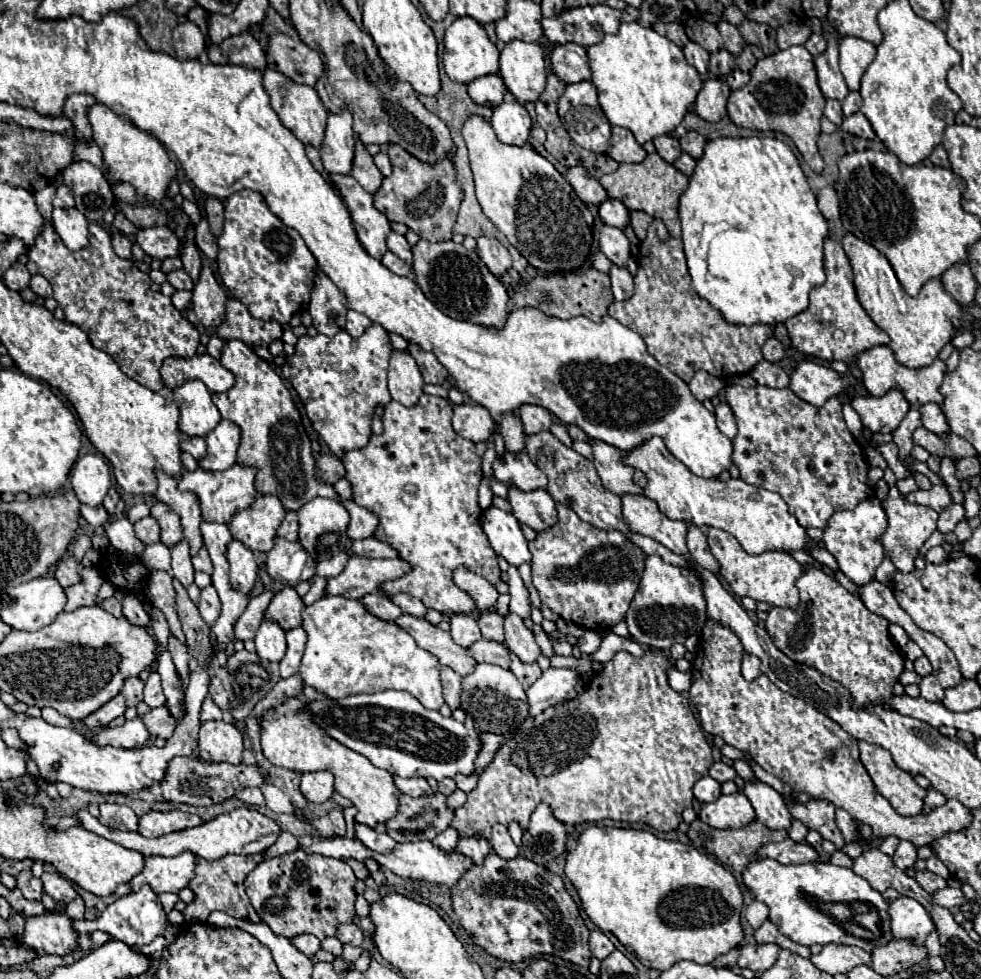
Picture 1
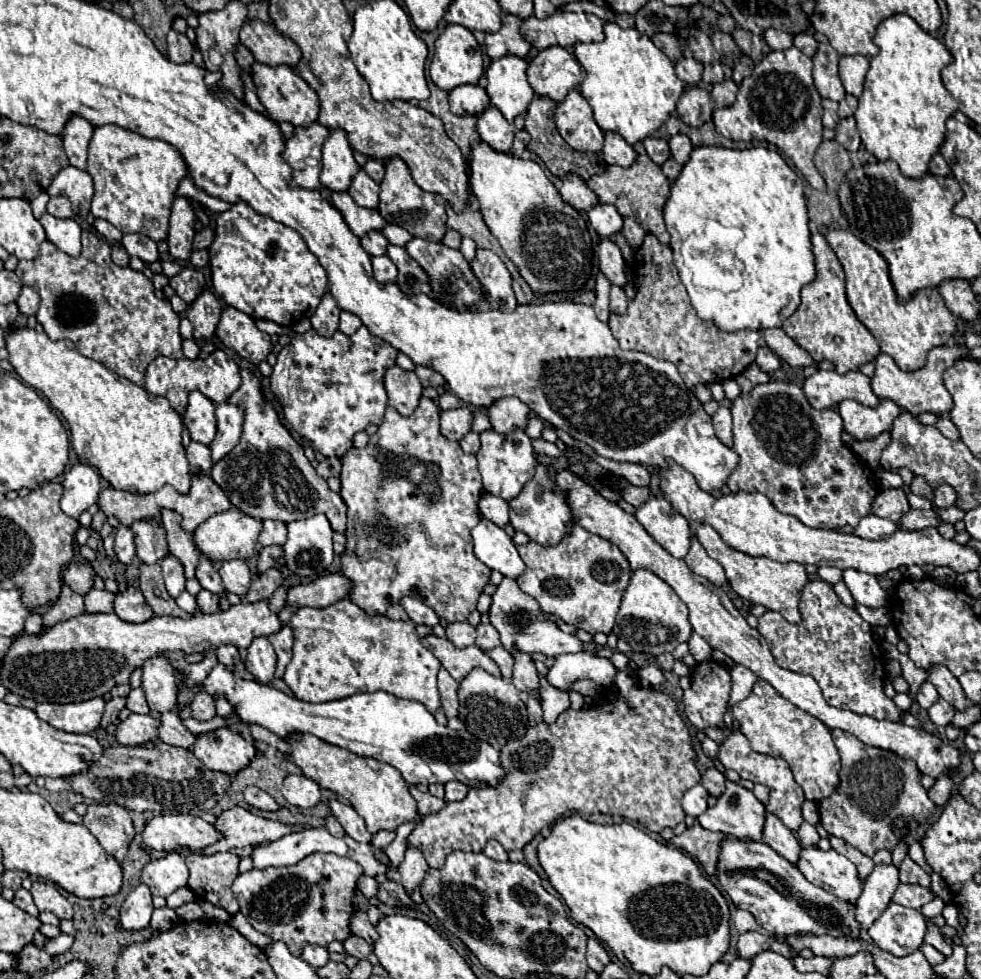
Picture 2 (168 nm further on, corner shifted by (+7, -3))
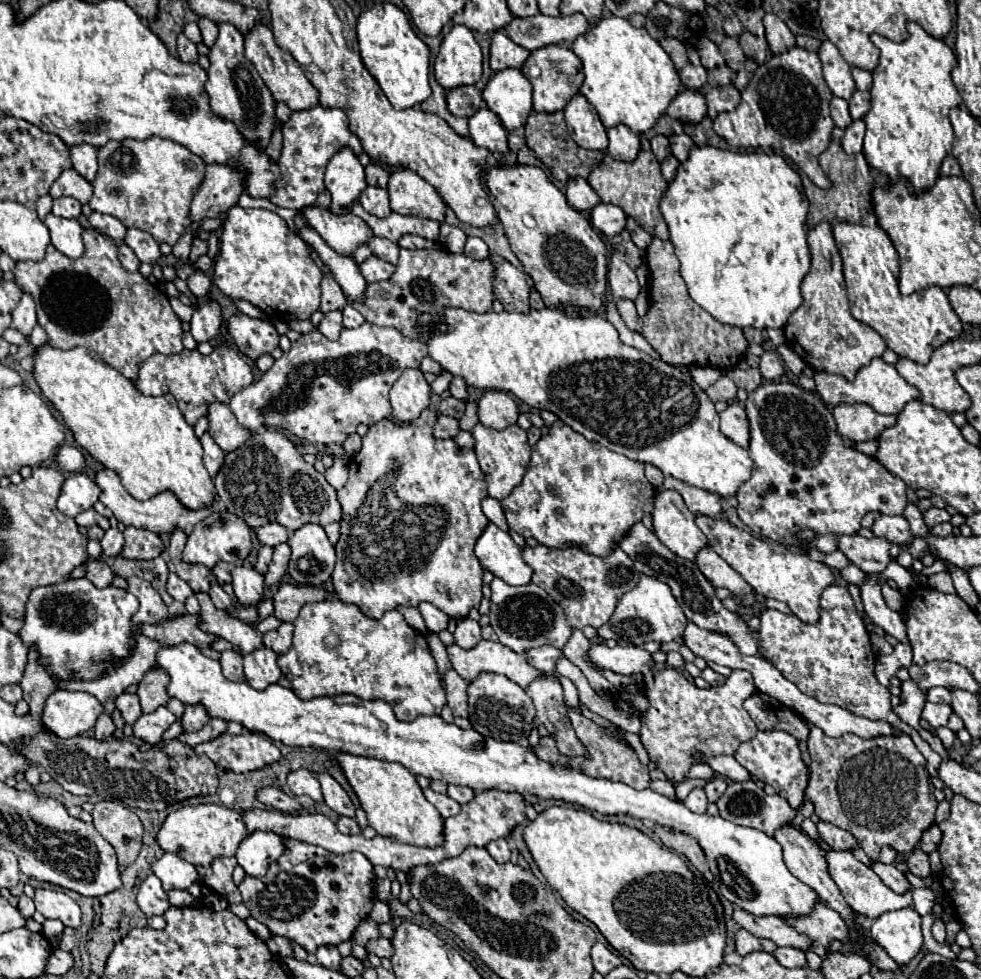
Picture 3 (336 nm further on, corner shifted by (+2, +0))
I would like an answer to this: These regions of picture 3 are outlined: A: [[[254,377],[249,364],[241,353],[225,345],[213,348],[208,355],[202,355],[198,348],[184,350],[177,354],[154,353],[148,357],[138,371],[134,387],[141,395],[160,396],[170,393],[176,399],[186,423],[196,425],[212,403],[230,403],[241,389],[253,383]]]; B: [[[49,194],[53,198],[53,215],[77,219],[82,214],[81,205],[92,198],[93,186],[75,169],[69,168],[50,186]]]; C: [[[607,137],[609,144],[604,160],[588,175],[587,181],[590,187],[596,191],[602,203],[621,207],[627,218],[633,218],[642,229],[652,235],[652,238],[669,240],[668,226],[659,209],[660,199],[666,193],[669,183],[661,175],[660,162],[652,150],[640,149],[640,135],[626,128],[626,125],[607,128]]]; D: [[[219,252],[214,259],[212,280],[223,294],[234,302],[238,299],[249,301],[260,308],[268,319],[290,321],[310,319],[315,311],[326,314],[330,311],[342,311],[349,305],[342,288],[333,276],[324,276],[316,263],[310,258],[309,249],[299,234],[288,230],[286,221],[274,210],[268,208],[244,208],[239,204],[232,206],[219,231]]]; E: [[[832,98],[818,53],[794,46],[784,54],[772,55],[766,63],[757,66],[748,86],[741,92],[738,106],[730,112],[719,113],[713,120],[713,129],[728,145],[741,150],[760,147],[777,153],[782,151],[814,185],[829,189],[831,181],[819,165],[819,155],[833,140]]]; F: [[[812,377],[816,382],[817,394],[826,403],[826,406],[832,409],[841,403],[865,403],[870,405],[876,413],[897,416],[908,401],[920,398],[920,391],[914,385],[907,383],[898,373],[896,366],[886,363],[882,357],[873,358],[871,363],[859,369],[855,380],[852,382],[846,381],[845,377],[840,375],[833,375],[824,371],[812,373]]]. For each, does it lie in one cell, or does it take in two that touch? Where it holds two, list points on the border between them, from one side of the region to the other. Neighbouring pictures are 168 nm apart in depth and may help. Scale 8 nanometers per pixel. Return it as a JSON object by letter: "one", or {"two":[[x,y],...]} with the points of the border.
{"A":"one","B":{"two":[[53,199],[58,196],[68,195],[73,196],[81,204]]},"C":{"two":[[640,149],[636,156],[629,161],[617,160],[605,151]]},"D":{"two":[[324,276],[319,282],[319,309]]},"E":"one","F":"one"}

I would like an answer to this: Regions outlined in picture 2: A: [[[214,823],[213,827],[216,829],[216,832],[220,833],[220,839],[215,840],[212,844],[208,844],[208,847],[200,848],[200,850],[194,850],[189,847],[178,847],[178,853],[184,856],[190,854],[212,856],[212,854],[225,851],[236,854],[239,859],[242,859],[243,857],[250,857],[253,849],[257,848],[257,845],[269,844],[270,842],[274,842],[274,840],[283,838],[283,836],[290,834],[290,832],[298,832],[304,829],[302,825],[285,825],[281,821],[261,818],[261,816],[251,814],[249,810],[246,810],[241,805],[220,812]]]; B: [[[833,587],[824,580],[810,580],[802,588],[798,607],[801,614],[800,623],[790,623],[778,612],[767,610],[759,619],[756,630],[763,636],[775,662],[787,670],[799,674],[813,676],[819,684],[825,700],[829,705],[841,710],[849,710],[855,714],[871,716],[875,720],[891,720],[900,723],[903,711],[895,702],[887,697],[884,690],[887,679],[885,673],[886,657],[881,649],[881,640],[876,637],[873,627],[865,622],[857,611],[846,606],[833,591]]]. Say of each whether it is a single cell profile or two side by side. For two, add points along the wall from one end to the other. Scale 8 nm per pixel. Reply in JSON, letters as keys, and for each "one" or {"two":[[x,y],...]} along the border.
{"A":"one","B":"one"}

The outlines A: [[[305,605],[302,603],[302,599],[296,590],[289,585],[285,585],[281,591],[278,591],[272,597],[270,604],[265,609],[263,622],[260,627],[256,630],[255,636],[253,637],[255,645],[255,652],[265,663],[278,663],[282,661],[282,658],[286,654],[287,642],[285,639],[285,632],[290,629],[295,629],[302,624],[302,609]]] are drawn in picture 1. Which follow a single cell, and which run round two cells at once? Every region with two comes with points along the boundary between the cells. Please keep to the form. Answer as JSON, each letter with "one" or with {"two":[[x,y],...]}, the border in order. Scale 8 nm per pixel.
{"A":{"two":[[263,620],[273,620],[284,632]]}}

